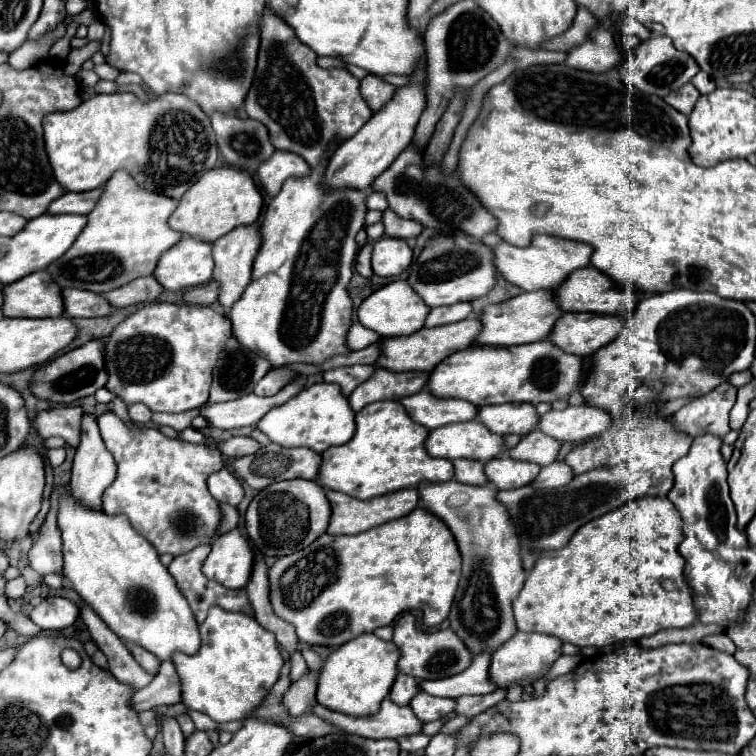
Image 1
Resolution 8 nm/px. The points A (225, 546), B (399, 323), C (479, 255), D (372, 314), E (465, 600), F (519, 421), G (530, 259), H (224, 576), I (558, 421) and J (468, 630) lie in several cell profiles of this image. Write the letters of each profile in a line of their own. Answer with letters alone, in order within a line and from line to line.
A H
B D
C
E J
F
G
I

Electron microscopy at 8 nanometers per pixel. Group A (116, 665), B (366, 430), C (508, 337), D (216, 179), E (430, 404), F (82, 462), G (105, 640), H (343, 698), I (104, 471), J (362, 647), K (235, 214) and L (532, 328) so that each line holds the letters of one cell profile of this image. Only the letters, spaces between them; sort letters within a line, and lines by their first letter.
A G
B
C L
D K
E
F I
H J

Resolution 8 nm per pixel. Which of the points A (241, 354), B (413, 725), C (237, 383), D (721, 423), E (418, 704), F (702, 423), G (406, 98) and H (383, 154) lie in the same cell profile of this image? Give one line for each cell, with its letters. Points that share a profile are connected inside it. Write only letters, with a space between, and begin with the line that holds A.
A C
B
D F
E
G H

